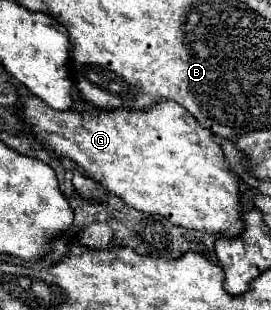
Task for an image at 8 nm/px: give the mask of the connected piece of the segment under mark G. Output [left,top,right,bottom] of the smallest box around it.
[20,90,244,238]

